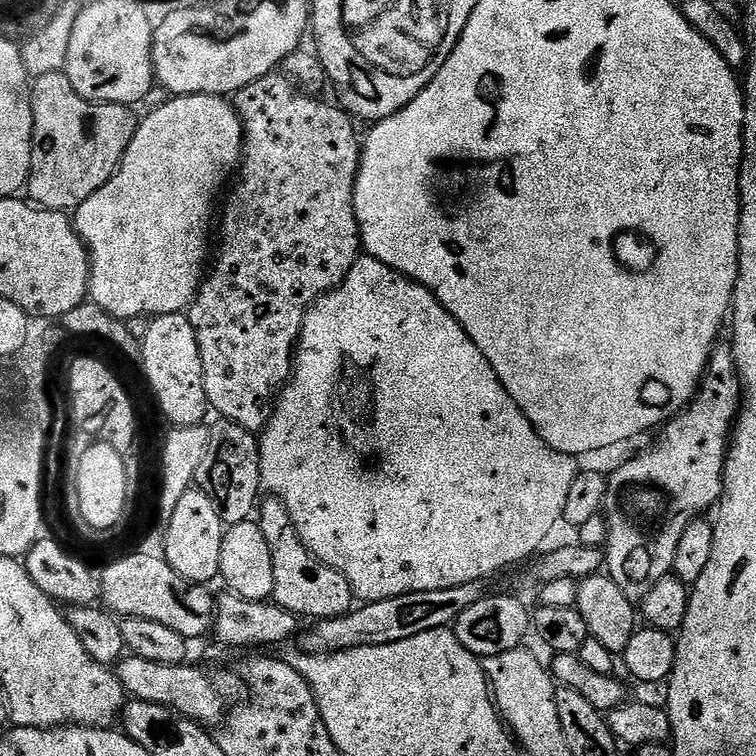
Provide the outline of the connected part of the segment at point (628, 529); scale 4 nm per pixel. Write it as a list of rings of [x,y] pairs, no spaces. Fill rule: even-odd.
[[[717,346],[712,350],[712,359],[700,381],[696,399],[679,416],[673,416],[659,429],[660,437],[653,448],[626,461],[613,476],[607,477],[608,493],[604,499],[602,516],[604,520],[608,519],[611,571],[621,581],[629,585],[651,586],[657,580],[665,579],[672,572],[674,554],[682,542],[682,534],[686,534],[686,526],[703,517],[707,508],[715,509],[719,505],[724,495],[724,464],[728,461],[730,437],[734,432],[741,403],[740,375],[736,373],[736,359],[732,356],[731,347]]]

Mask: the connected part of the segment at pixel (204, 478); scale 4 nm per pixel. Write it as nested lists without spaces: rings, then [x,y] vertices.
[[[220,422],[216,429],[213,427],[208,433],[208,449],[206,458],[202,458],[198,484],[216,501],[225,525],[243,525],[251,517],[248,515],[257,511],[258,501],[262,496],[260,445],[257,437],[231,422]]]

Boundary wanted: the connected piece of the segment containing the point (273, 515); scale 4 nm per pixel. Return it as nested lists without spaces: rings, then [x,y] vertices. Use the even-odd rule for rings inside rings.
[[[275,498],[266,500],[259,505],[258,523],[260,536],[268,543],[268,556],[272,559],[272,564],[270,563],[271,599],[301,618],[307,618],[307,616],[331,618],[345,616],[346,613],[353,611],[353,584],[338,569],[330,567],[329,564],[324,563],[323,560],[317,560],[312,555],[312,551],[301,542],[283,502]]]

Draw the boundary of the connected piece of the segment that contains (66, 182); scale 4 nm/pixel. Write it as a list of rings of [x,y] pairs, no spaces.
[[[63,71],[37,76],[31,81],[30,87],[32,89],[32,169],[28,175],[28,183],[26,185],[26,192],[29,192],[27,195],[30,197],[33,205],[49,209],[53,212],[75,210],[79,208],[82,202],[86,202],[86,198],[90,198],[90,194],[102,190],[102,186],[106,186],[106,182],[110,182],[110,178],[113,174],[120,169],[122,158],[126,154],[126,150],[130,146],[130,142],[136,133],[137,117],[132,117],[133,109],[129,107],[129,105],[99,104],[93,100],[82,98],[76,93],[74,86],[70,86],[70,78],[64,75]]]

